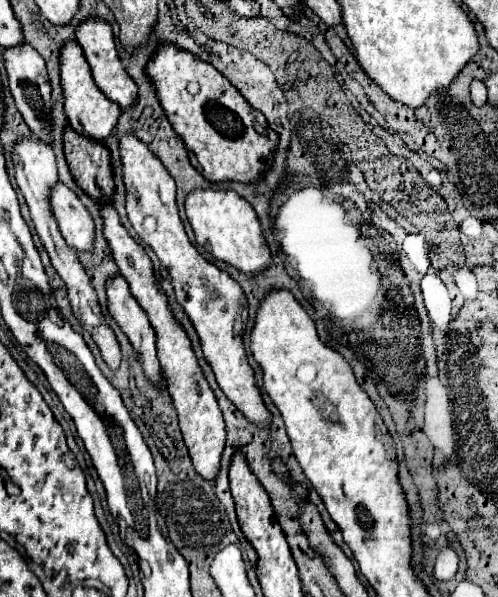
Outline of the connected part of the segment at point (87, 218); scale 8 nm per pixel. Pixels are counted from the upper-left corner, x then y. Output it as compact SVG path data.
M58 184L52 190L50 204L64 240L78 252L94 252L94 220L78 196Z

